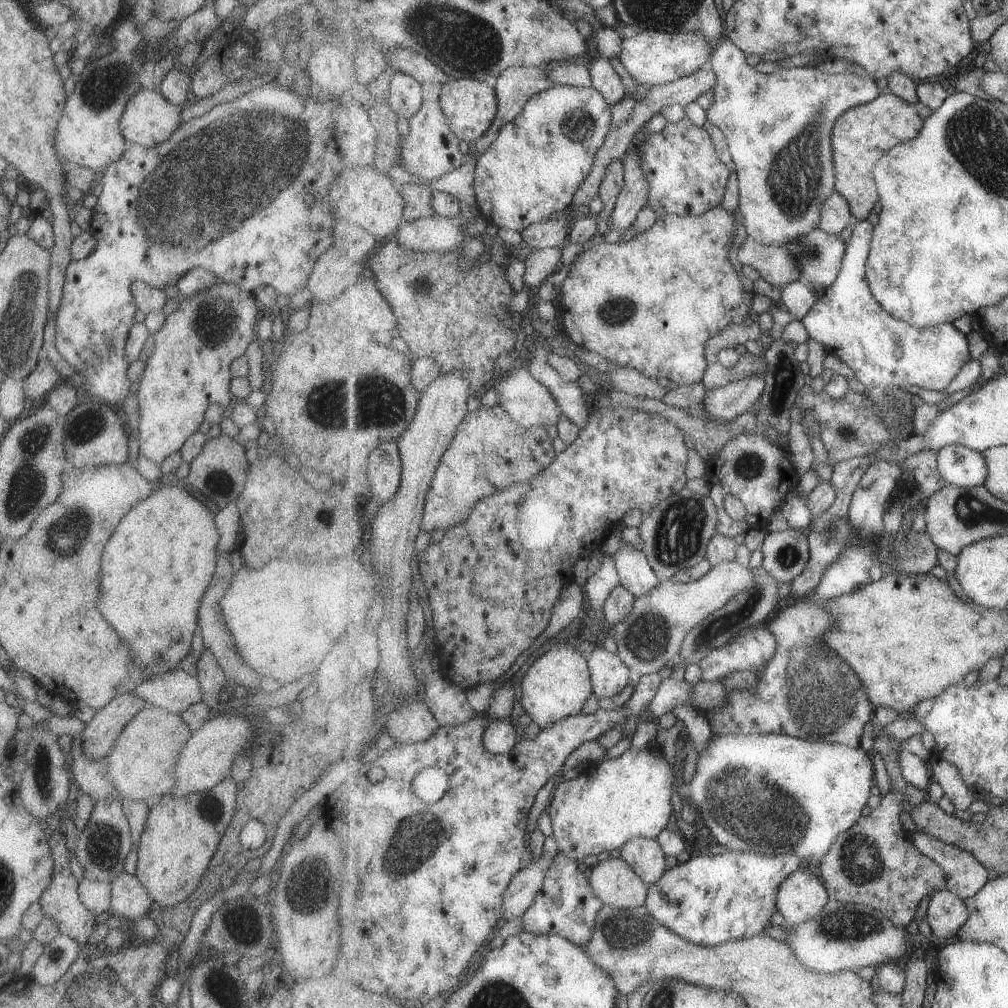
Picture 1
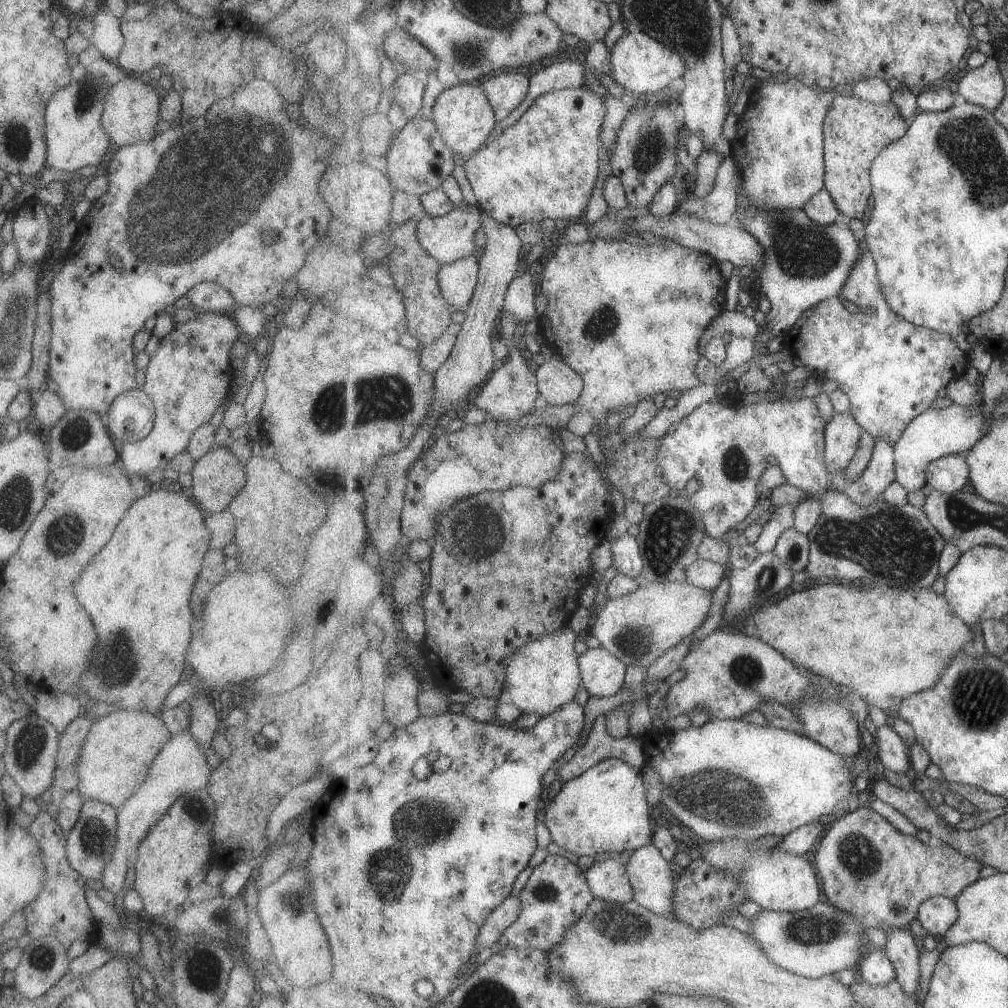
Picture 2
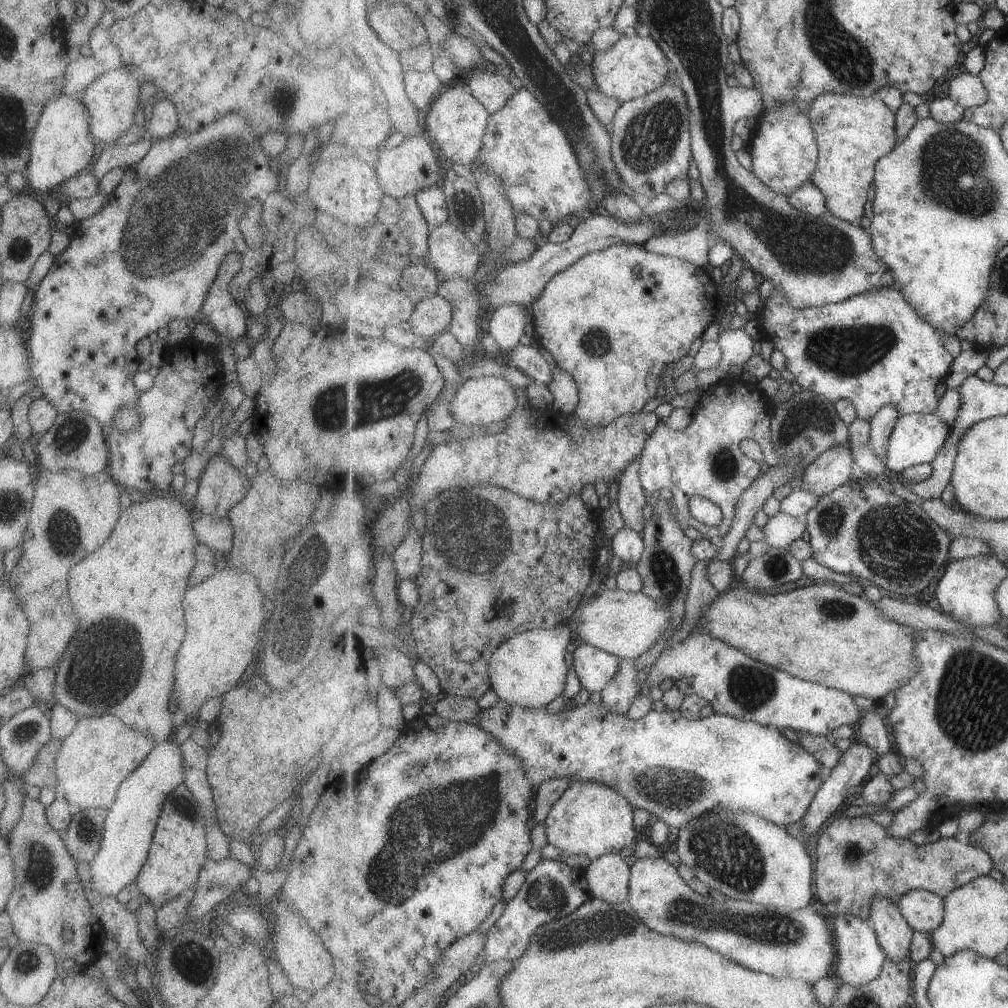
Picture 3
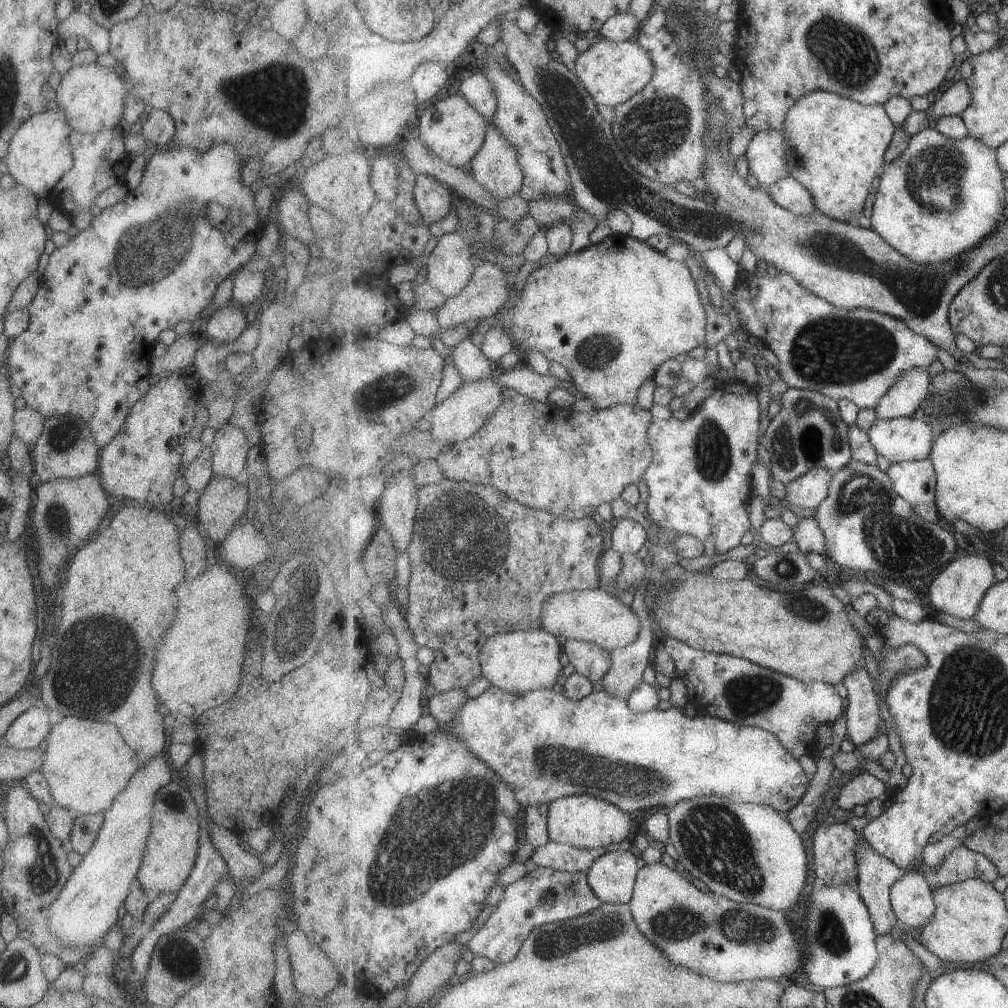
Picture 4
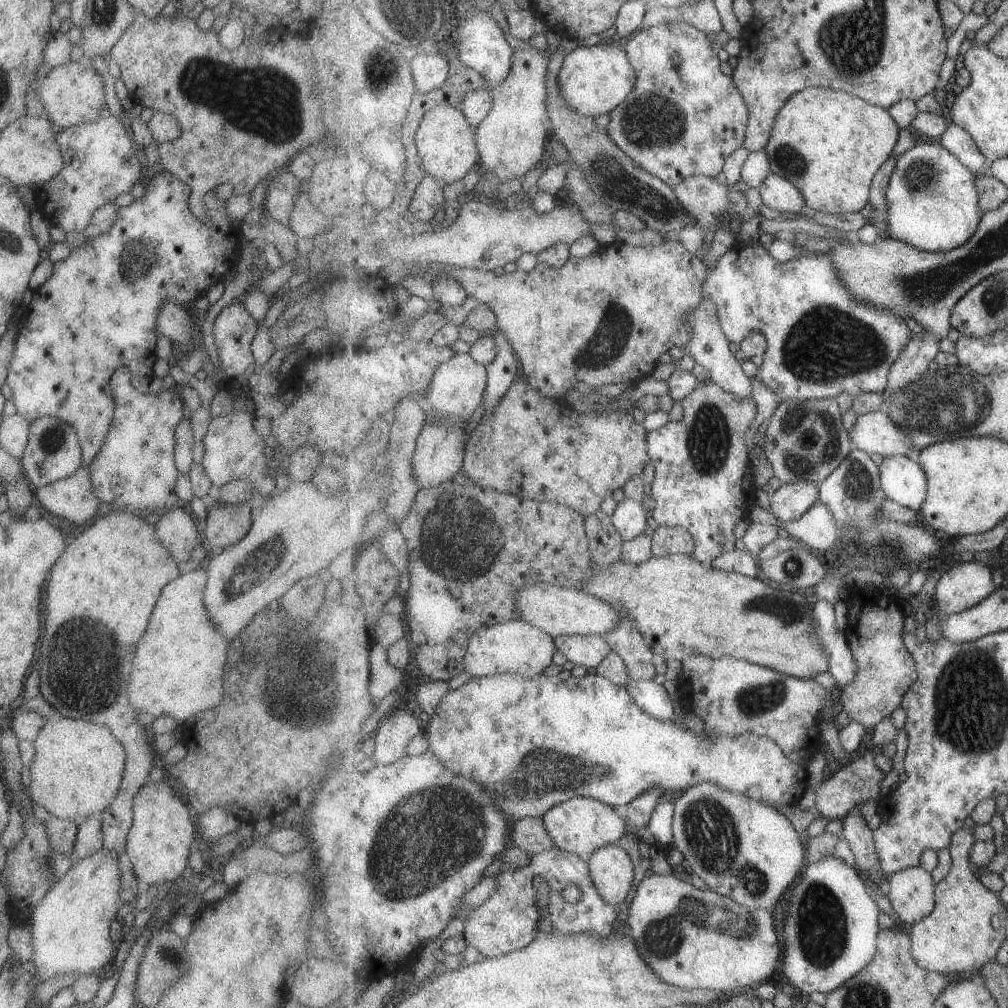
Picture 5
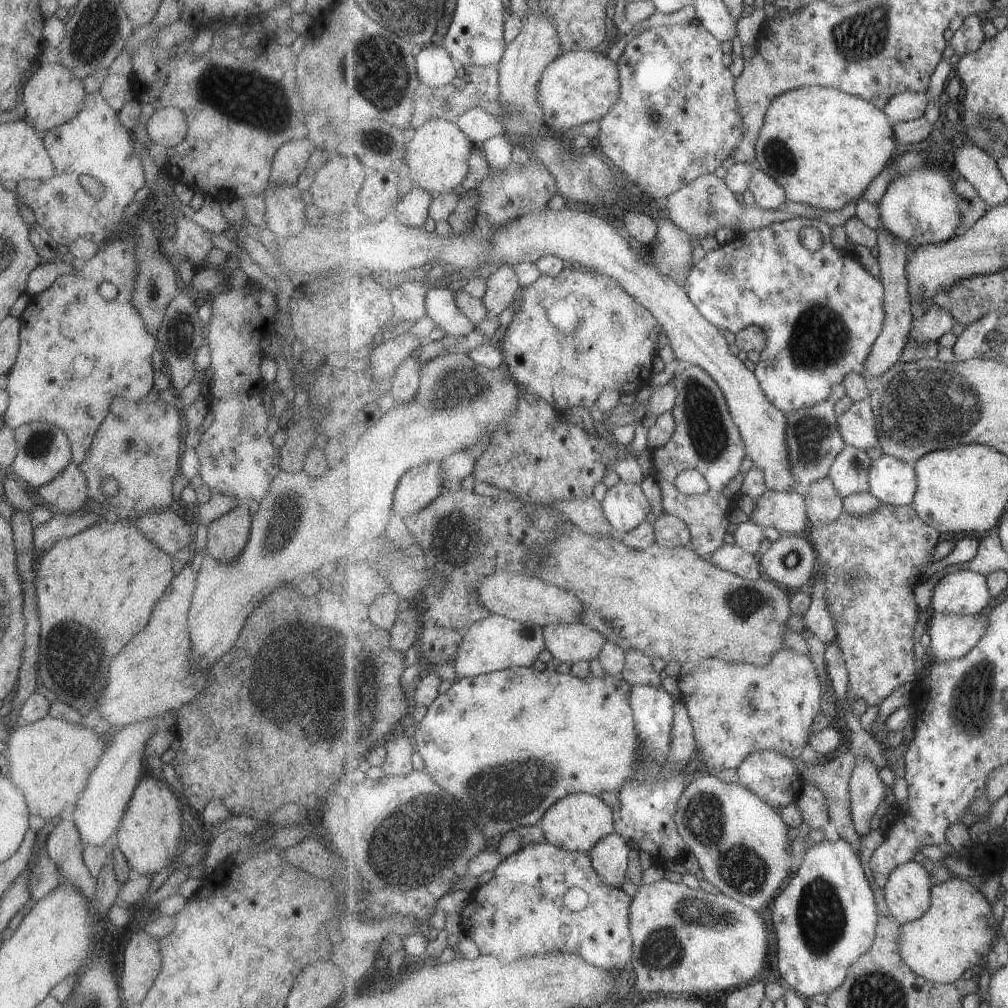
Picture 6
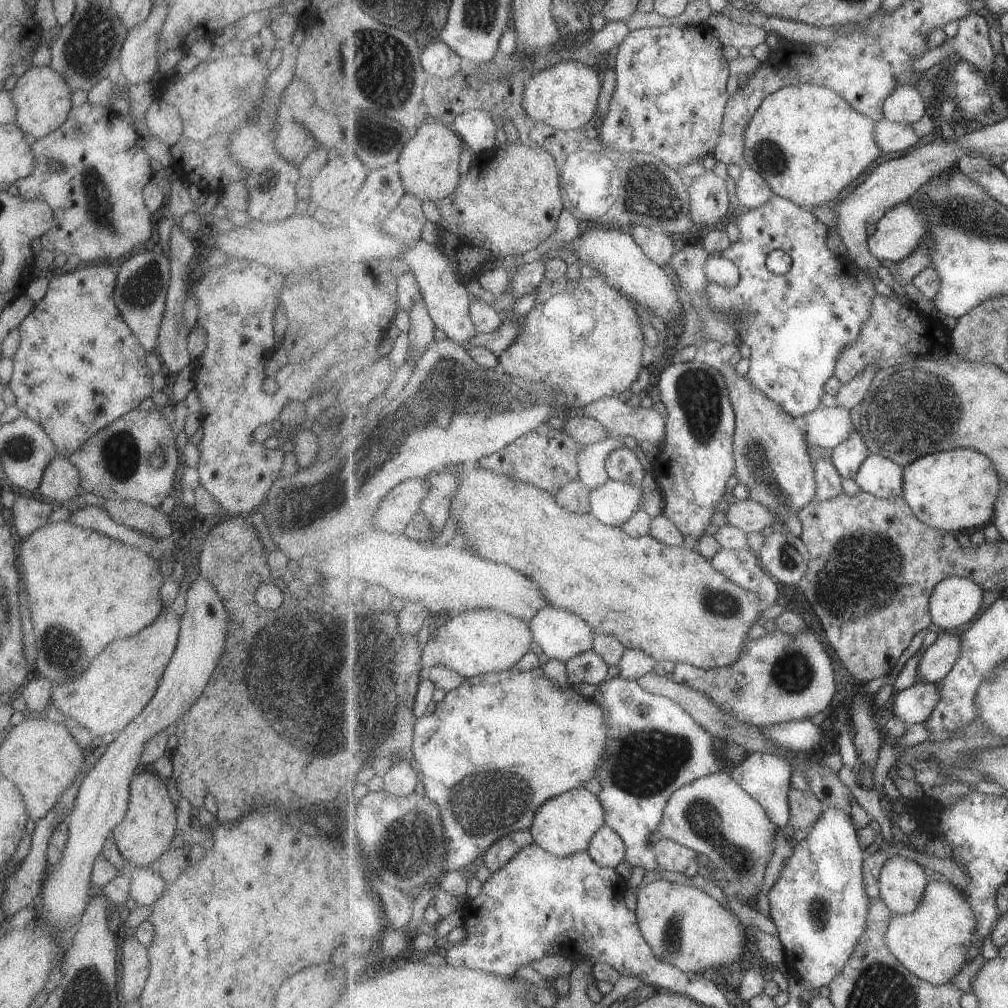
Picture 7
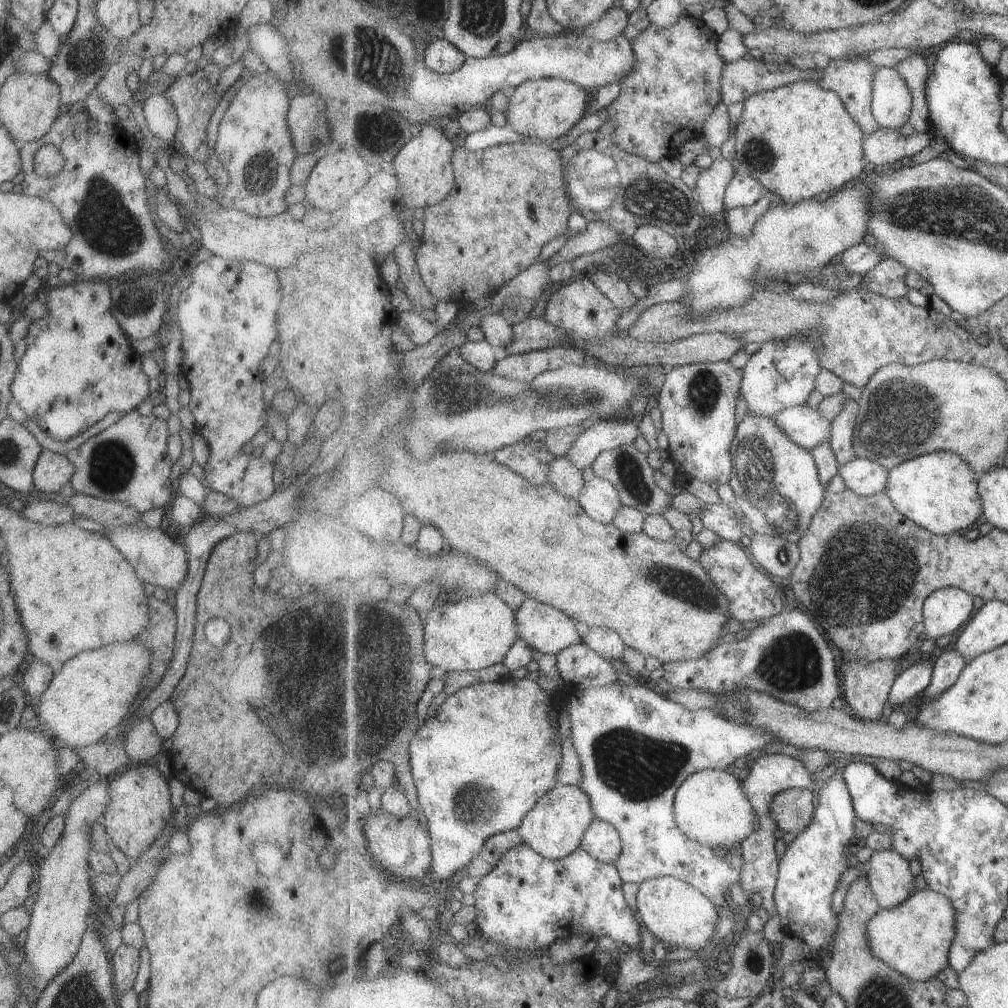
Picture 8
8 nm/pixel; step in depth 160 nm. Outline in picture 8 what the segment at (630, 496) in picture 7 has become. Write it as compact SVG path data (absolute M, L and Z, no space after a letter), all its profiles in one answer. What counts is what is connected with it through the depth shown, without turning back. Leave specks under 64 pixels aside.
M601 477L585 481L578 503L593 520L611 524L622 507L620 490Z

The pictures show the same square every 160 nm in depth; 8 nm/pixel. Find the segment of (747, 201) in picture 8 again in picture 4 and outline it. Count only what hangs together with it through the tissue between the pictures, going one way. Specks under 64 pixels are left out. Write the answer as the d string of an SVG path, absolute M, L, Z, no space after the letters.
M793 176L785 177L767 189L777 204L797 215L810 215L815 210L812 192Z

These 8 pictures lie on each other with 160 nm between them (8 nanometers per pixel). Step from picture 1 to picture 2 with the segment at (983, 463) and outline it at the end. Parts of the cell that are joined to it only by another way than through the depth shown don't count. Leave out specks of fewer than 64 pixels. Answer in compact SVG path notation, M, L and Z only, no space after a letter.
M953 454L935 460L927 468L927 482L945 494L969 486L969 466L965 456Z

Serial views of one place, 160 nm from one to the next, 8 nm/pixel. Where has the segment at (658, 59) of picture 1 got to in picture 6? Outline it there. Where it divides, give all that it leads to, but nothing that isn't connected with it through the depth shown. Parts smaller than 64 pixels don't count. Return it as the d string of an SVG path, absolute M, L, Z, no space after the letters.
M577 49L569 51L550 64L539 85L539 100L544 108L547 128L563 132L600 120L620 102L622 82L620 66L599 50Z

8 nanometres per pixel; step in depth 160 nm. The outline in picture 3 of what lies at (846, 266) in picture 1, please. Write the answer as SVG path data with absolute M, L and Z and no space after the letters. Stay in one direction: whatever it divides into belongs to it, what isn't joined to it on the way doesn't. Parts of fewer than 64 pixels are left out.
M775 287L771 294L769 294L769 297L765 299L765 302L762 303L762 306L758 308L756 319L759 320L759 332L762 339L771 341L774 347L785 356L786 370L791 372L794 376L794 384L797 387L811 390L816 394L825 396L828 400L833 400L835 403L842 399L851 400L857 408L857 414L864 420L872 420L873 416L875 416L883 406L895 404L895 402L897 402L897 408L899 408L901 417L914 413L935 413L940 404L940 399L937 398L937 386L949 375L951 366L953 366L953 360L955 360L955 357L952 356L948 348L945 348L941 334L939 334L925 318L921 318L921 314L915 312L915 308L907 302L905 296L903 296L897 288L881 288L881 290L873 290L873 292L863 292L863 294L857 294L857 296L845 300L845 302L841 304L795 308L793 302L785 296L785 292L781 292L781 290L777 290Z

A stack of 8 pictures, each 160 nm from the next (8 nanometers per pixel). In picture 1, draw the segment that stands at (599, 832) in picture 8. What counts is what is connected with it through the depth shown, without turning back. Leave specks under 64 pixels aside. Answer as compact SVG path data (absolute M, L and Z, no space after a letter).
M610 857L591 870L590 882L600 900L613 908L644 906L649 886L623 858Z

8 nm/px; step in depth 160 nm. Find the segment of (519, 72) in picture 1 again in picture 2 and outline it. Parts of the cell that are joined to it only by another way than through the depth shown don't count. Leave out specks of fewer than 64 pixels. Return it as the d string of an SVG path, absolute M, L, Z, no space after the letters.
M502 71L481 81L485 94L496 112L496 119L507 119L528 96L530 77L517 72Z

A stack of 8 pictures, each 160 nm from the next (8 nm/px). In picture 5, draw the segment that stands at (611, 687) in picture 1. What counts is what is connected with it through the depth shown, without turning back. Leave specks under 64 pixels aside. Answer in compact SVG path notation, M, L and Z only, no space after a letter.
M561 635L554 640L569 661L589 672L595 672L613 651L612 646L597 635Z

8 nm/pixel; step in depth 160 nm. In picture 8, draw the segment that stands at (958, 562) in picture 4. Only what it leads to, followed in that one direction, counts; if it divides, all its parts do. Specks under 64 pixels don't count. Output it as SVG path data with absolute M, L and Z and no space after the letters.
M943 587L933 592L924 604L926 638L941 638L960 631L975 613L973 595L959 587Z

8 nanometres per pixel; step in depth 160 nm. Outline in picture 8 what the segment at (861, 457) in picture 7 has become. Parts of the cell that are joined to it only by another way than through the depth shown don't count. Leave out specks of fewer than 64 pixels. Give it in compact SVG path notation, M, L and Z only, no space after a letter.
M848 398L845 408L833 421L832 438L830 440L838 463L846 465L857 458L854 449L854 432L860 415L860 401Z

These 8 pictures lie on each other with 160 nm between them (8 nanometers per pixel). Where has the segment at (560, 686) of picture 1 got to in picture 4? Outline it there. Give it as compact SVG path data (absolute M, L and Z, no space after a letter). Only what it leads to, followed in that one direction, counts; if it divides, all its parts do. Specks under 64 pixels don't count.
M544 628L511 631L492 636L480 654L483 675L493 686L515 695L524 695L537 689L552 689L563 670L563 643L564 641Z

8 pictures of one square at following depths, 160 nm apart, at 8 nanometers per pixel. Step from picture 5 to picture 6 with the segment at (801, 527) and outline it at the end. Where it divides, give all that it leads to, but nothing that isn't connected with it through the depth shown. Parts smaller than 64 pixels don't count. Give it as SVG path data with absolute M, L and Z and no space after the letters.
M829 476L811 483L804 489L808 506L808 520L820 527L837 520L844 511L844 498Z

